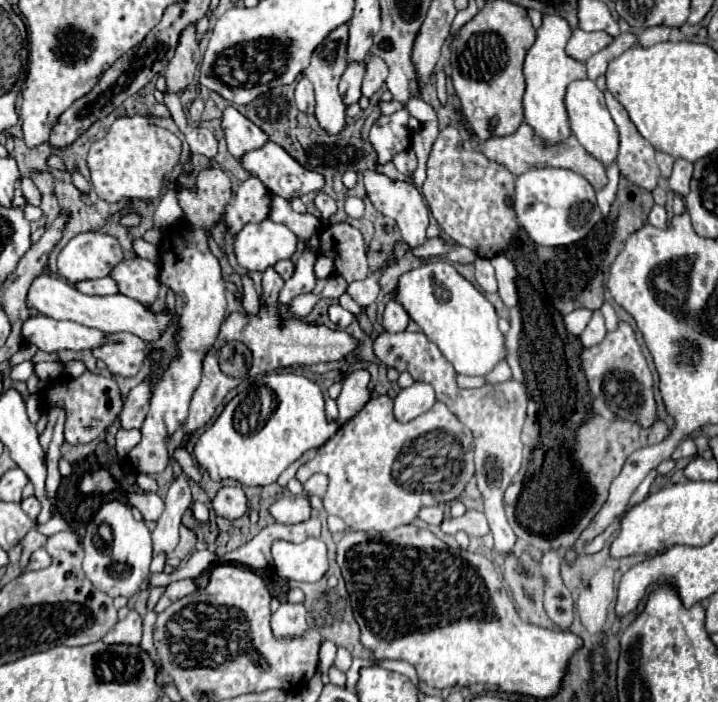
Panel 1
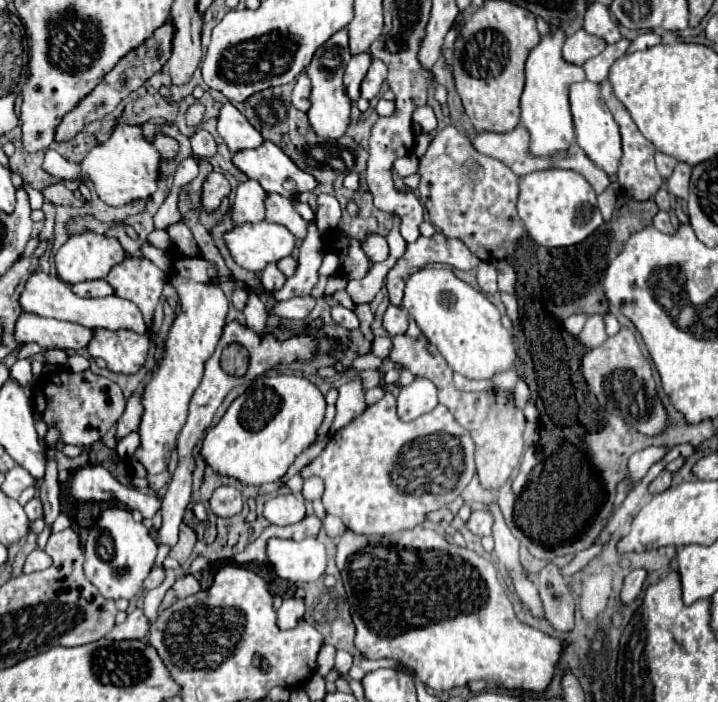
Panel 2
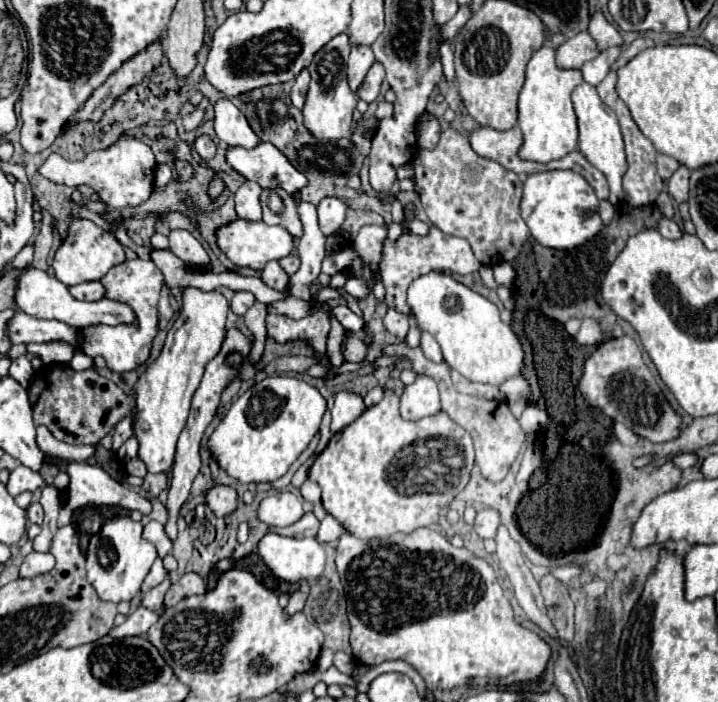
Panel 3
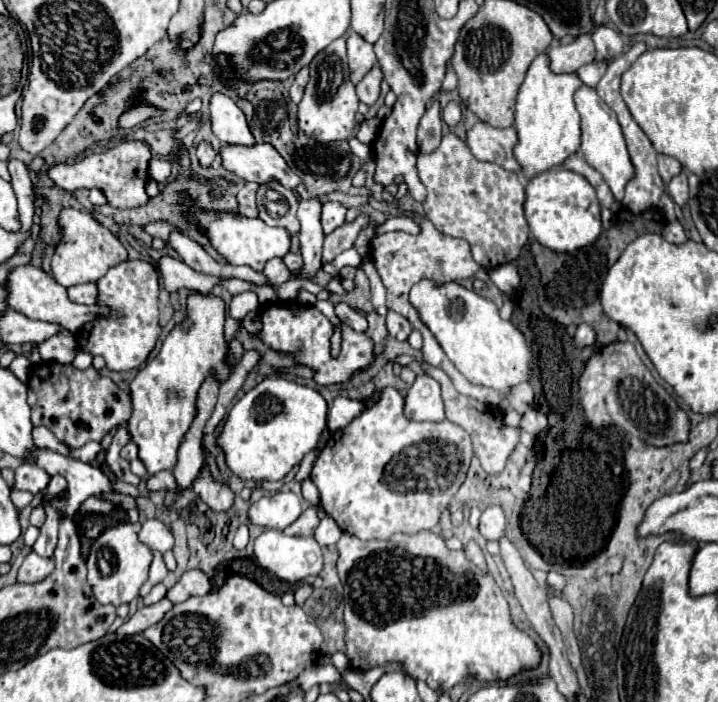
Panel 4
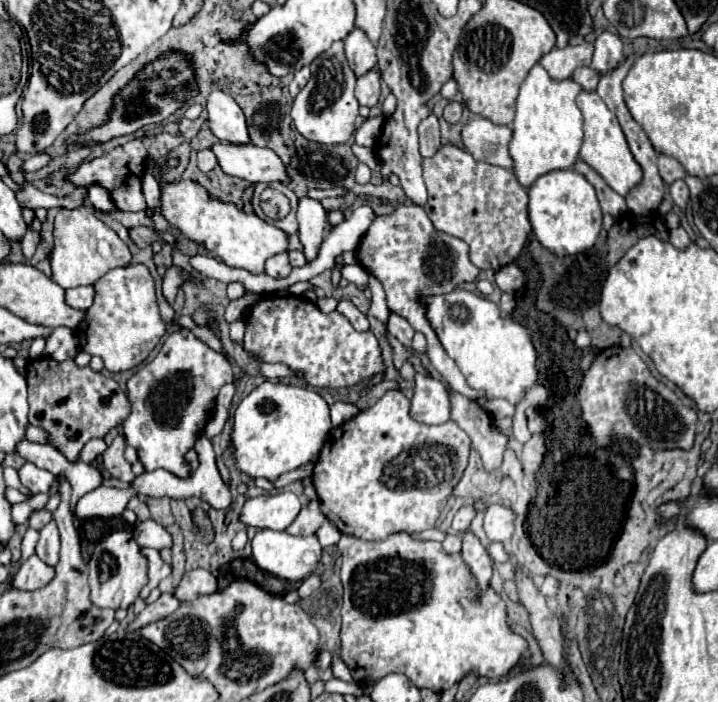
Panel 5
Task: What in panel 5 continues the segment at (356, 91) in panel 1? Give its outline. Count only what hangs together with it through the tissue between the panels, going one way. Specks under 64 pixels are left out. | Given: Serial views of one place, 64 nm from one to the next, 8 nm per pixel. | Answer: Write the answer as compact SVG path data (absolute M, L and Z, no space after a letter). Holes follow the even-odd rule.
M354 28L346 40L346 58L350 68L354 70L356 78L364 76L368 70L372 70L376 66L376 48L374 44L364 36L364 32L360 32L358 28Z

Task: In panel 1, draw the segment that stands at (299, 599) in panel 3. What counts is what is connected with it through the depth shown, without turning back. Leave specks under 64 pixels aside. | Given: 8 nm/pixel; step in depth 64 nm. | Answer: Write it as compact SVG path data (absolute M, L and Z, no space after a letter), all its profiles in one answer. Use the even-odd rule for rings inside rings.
M280 604L270 620L276 638L300 638L308 632L306 608L302 604Z

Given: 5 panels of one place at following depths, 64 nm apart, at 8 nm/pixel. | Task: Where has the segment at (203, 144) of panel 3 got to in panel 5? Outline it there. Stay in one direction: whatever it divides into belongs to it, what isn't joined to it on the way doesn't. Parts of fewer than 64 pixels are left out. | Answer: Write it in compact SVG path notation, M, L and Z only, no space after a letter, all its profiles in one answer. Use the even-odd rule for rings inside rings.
M200 150L198 152L198 168L202 170L202 172L208 172L208 170L212 170L216 166L216 156L214 156L214 152L212 150Z

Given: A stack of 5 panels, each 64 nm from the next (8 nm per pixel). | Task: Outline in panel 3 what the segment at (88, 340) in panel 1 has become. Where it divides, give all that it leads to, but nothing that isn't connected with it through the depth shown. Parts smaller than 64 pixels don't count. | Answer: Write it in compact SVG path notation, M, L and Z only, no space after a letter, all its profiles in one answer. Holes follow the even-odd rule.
M18 310L8 322L8 336L12 344L30 344L30 342L68 342L70 346L82 344L80 330L60 322L60 320L40 320Z

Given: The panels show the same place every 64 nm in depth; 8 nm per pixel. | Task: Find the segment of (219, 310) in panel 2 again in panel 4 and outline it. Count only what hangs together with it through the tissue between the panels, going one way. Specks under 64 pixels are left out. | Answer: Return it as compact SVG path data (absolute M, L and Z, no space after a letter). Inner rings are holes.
M192 292L186 300L186 318L172 328L158 356L148 362L130 384L132 416L128 420L128 430L148 474L174 468L178 444L196 414L194 404L198 388L210 370L214 370L220 380L228 380L230 376L224 364L224 352L228 350L224 340L224 318L226 304L220 296Z

